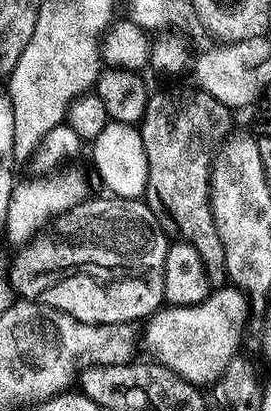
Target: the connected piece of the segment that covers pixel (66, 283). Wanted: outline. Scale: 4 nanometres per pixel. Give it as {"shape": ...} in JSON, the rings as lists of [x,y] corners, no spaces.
{"shape":[[[102,264],[100,270],[66,270],[50,282],[50,292],[42,296],[42,303],[90,325],[133,324],[132,322],[136,321],[139,323],[141,320],[150,318],[161,306],[165,305],[163,285],[155,286],[152,292],[146,292],[146,294],[132,294],[132,278],[128,278],[126,282],[120,281],[115,286],[116,303],[108,302],[104,306],[104,297],[107,296],[109,290],[108,276],[114,276],[114,272],[108,272],[106,264]]]}

